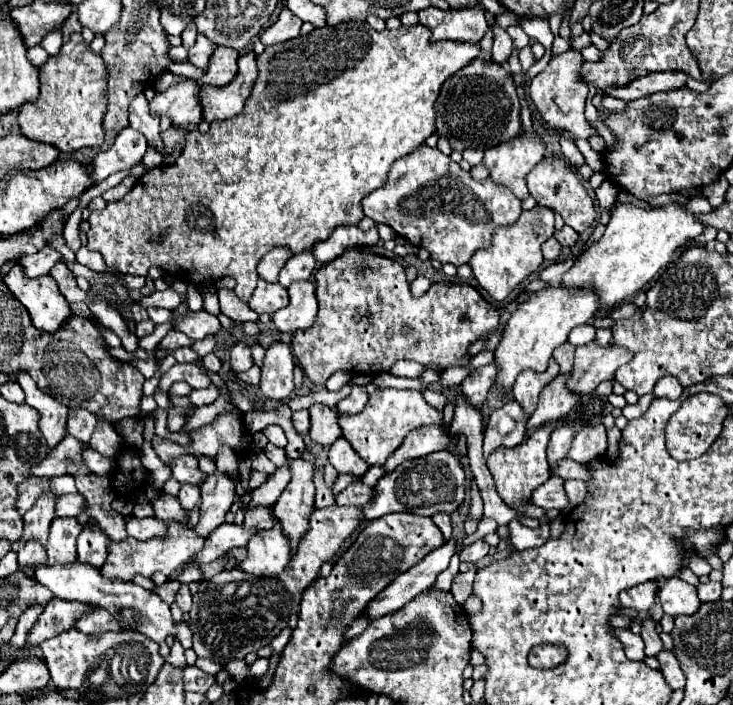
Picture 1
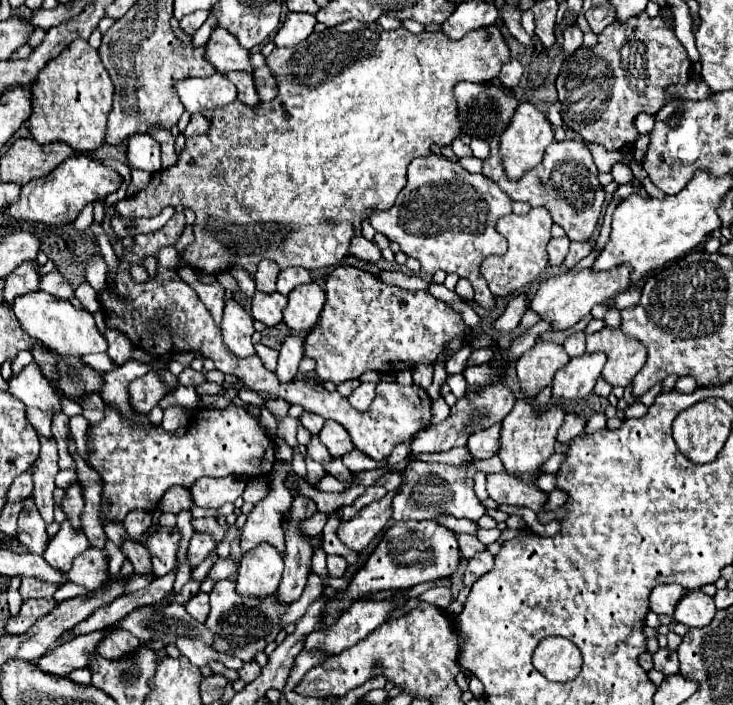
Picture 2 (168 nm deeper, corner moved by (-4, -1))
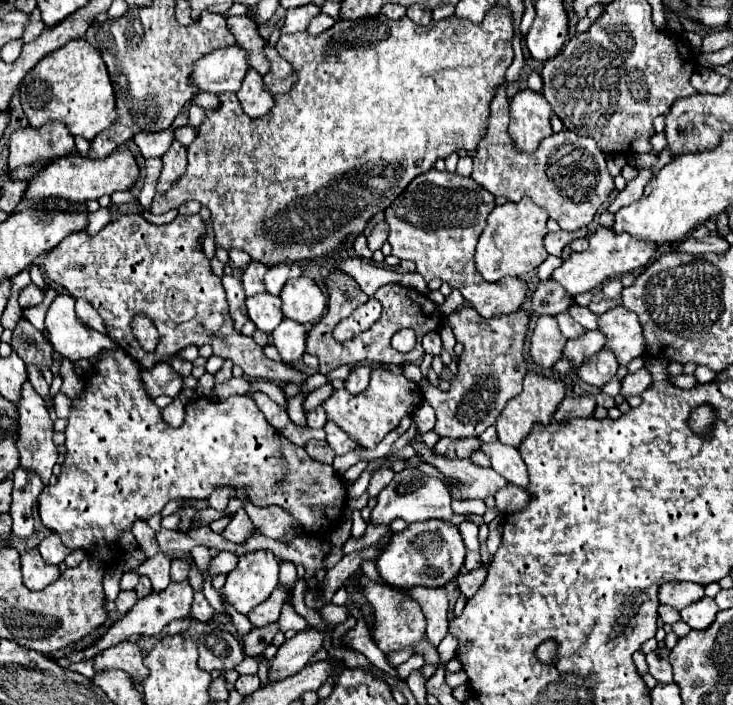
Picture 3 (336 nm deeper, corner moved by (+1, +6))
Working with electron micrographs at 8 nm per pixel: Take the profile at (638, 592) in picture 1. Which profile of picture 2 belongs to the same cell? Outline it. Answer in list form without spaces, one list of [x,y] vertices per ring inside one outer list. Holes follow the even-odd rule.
[[[656,585],[650,593],[650,611],[654,613],[666,613],[672,615],[674,613],[674,603],[678,603],[678,599],[686,593],[686,589],[682,585]]]

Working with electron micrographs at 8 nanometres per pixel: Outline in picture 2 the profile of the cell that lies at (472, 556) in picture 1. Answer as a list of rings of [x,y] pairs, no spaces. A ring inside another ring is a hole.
[[[486,549],[478,555],[474,555],[470,561],[468,561],[468,567],[466,567],[466,573],[464,573],[464,585],[466,587],[472,587],[474,581],[484,575],[486,571],[490,571],[494,567],[494,557],[492,553]]]

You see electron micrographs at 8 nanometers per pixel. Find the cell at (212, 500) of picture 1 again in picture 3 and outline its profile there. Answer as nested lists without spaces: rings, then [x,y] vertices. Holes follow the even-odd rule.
[[[187,558],[187,560],[173,560],[173,564],[171,564],[171,582],[183,582],[187,578],[191,562],[193,562],[191,558]]]

